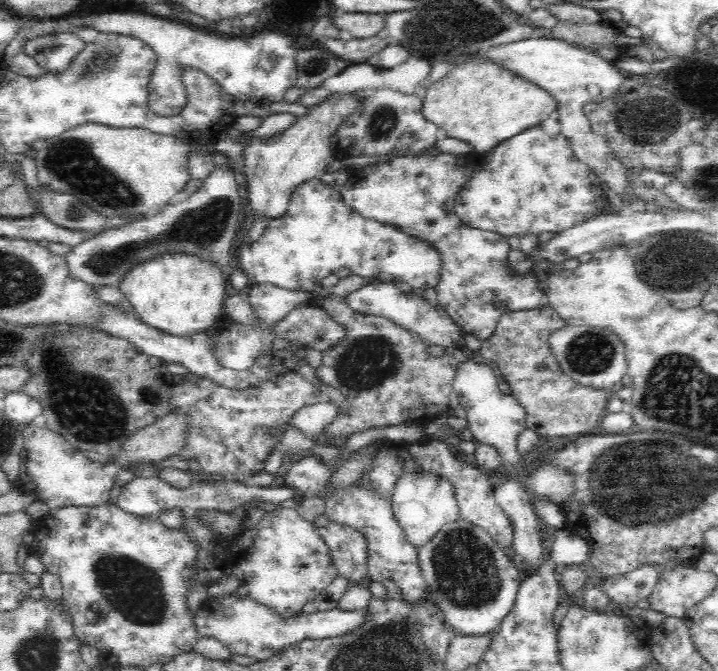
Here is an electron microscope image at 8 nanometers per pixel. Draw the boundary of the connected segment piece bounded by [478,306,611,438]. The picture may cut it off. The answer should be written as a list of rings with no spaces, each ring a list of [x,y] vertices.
[[[550,306],[530,311],[507,312],[502,314],[494,334],[490,336],[490,340],[482,342],[482,348],[478,352],[482,361],[485,360],[485,362],[500,369],[502,378],[512,390],[511,394],[526,411],[527,428],[532,430],[538,437],[547,436],[552,438],[552,436],[580,436],[580,434],[586,434],[586,432],[594,430],[594,426],[598,426],[601,418],[607,413],[606,405],[611,392],[586,388],[574,382],[573,378],[562,372],[550,351],[550,336],[566,325],[566,321],[562,320],[562,317]]]

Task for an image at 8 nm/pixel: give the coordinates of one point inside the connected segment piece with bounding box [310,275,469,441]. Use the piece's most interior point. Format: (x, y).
(386, 374)

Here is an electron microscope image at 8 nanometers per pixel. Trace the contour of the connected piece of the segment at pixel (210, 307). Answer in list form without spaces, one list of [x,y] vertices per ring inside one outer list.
[[[178,252],[136,261],[127,271],[119,289],[132,303],[137,318],[150,326],[183,337],[207,329],[222,313],[227,280],[224,268],[214,260]]]

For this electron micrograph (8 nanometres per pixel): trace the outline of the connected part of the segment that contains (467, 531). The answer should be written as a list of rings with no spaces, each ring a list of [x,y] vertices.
[[[459,518],[445,524],[424,548],[418,550],[418,556],[421,573],[427,584],[426,598],[442,611],[446,626],[452,627],[456,635],[462,636],[488,636],[497,632],[514,608],[522,576],[488,532]]]

